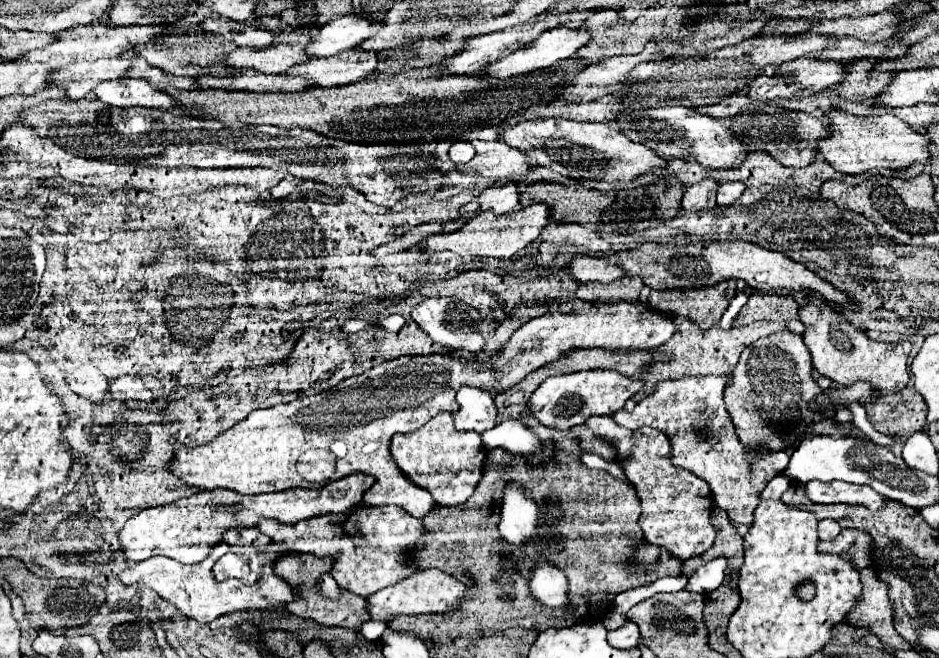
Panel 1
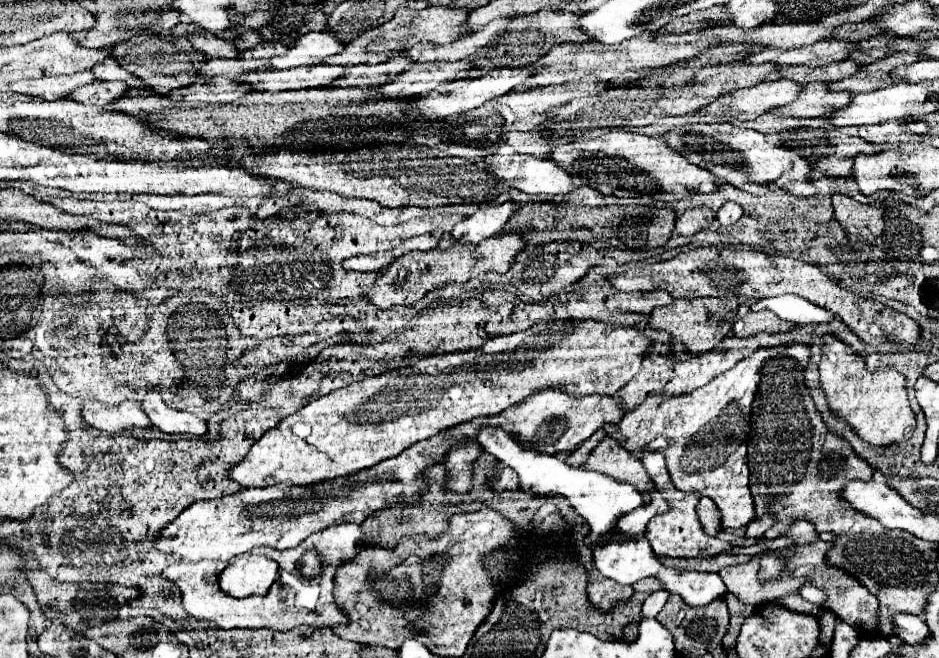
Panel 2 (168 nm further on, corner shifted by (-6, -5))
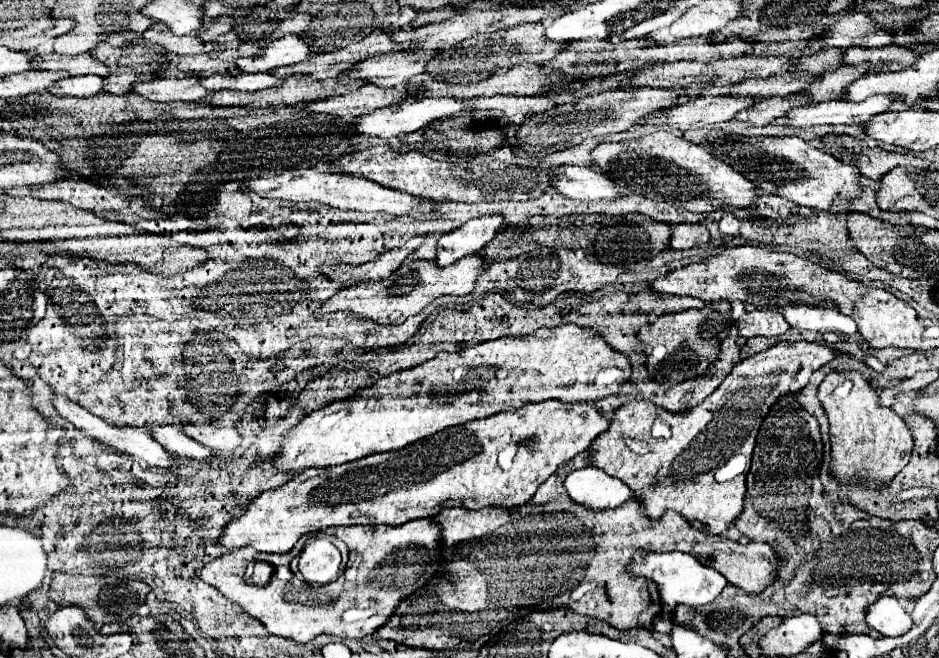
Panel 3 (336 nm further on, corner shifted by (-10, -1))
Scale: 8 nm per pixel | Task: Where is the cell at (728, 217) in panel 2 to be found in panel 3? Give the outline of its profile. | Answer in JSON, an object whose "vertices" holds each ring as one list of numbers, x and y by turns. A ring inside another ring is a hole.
{"vertices":[[724,213,722,219,720,219,720,233,722,237,730,237,730,235,736,235,738,233,738,227,740,227,740,221,734,213]]}

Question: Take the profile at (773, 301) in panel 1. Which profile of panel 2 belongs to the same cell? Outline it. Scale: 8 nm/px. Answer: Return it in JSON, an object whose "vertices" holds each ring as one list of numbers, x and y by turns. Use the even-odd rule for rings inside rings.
{"vertices":[[748,311,740,321,734,323,734,335,736,337,752,337,758,333,786,333,792,331,794,325,788,321,782,321,772,311]]}

